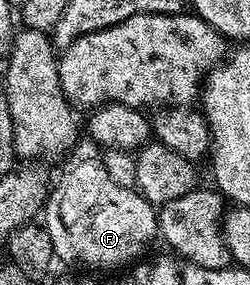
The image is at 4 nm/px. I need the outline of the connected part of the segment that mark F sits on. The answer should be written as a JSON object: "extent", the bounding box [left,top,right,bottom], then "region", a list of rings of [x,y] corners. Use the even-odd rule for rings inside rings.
{"extent":[43,155,160,269],"region":[[[89,155],[77,160],[65,173],[61,181],[54,186],[53,190],[49,192],[49,198],[45,202],[45,208],[43,210],[43,226],[46,231],[48,231],[51,241],[54,247],[54,256],[59,260],[65,263],[71,263],[73,265],[83,265],[85,267],[91,267],[93,269],[115,269],[121,265],[124,267],[130,266],[139,260],[142,260],[142,257],[147,249],[152,245],[153,241],[157,241],[160,229],[158,227],[157,221],[158,210],[156,206],[152,205],[150,201],[143,196],[140,192],[133,188],[132,186],[121,185],[107,169],[106,165],[97,157]]]}

